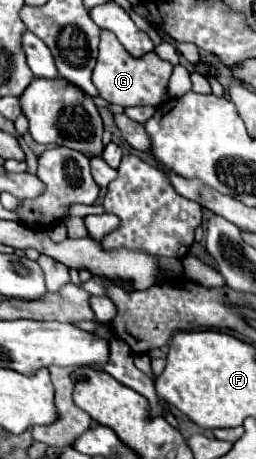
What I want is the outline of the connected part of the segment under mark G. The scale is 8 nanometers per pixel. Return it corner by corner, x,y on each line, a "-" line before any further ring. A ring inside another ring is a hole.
102,30
100,34
100,54
96,68
92,72
92,82
98,88
100,98
118,106
158,106
164,100
168,80
172,76
174,66
168,60
162,60
156,52
148,52
146,56
134,58
112,32

